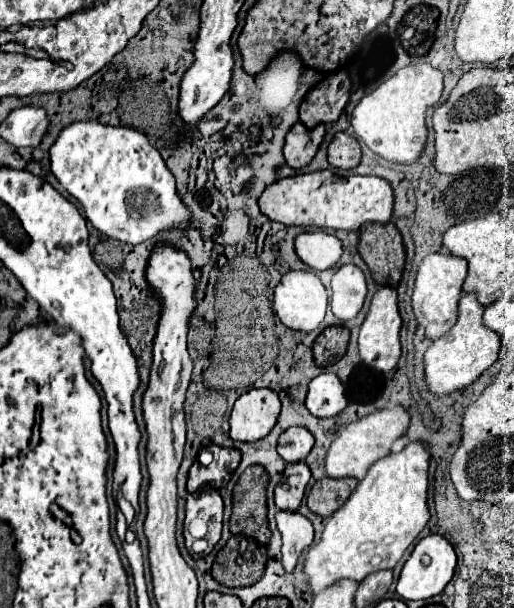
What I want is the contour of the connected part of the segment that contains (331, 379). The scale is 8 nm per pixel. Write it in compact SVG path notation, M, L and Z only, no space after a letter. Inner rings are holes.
M321 373L309 383L305 407L315 417L333 417L347 405L345 387L335 373Z

